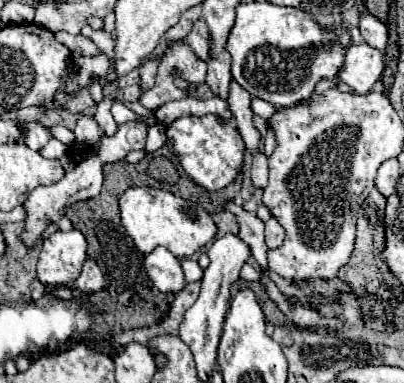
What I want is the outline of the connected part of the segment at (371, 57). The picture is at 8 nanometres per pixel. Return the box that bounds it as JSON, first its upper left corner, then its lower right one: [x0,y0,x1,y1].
[339,44,385,96]

